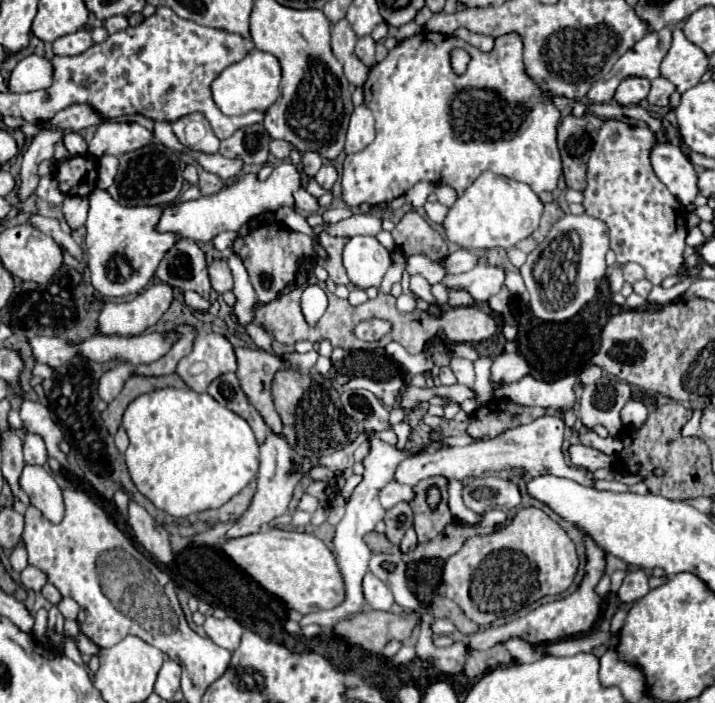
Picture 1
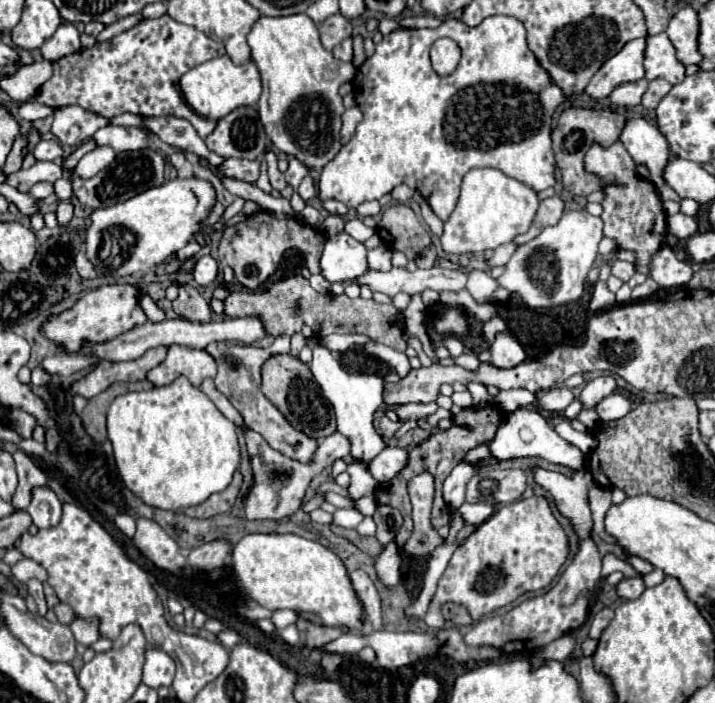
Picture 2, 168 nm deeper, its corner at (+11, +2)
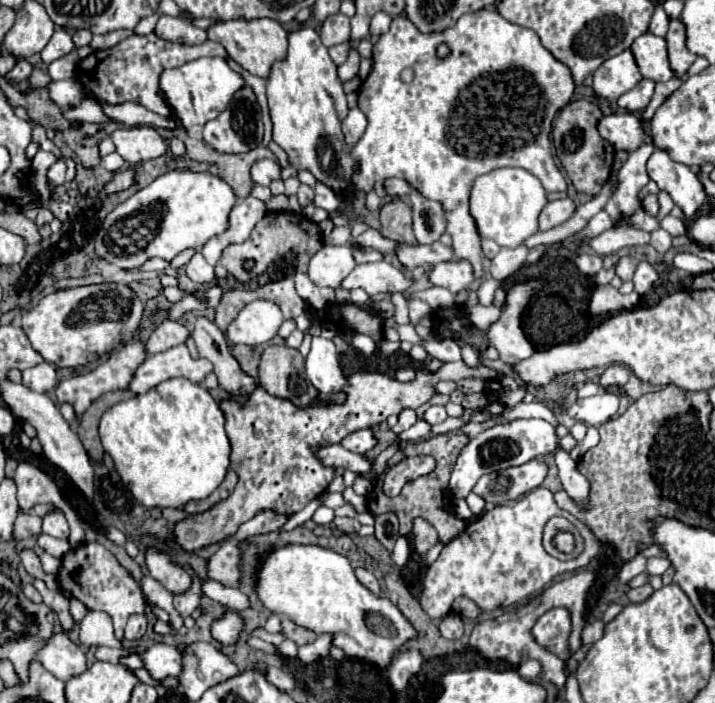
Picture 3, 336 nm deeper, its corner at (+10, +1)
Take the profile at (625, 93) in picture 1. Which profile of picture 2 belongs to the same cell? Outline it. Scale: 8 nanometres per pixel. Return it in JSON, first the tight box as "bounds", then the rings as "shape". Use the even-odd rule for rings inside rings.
{"bounds":[611,80,647,108],"shape":[[[637,80],[637,82],[629,82],[629,84],[621,84],[617,86],[613,92],[611,92],[611,102],[615,106],[621,106],[621,108],[633,108],[637,104],[641,104],[641,96],[645,94],[647,90],[647,80]]]}

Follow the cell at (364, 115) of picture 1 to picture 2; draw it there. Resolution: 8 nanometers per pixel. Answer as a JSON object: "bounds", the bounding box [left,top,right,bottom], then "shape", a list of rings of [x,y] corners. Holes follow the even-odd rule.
{"bounds":[341,106,363,144],"shape":[[[357,106],[345,110],[345,114],[343,114],[343,128],[341,128],[341,142],[343,144],[347,144],[351,140],[351,136],[355,134],[357,124],[361,120],[363,120],[363,114],[361,114],[361,110]]]}

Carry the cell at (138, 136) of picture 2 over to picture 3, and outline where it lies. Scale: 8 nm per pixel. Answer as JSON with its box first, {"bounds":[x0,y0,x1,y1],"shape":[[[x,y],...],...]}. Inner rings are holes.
{"bounds":[110,127,166,165],"shape":[[[122,127],[116,129],[110,139],[116,145],[116,153],[132,165],[166,153],[166,143],[154,127]]]}

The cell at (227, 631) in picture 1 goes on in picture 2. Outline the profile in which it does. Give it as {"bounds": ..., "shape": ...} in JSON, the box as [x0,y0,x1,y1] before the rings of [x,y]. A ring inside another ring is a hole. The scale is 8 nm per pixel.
{"bounds":[217,630,241,648],"shape":[[[225,630],[225,632],[221,632],[221,634],[217,634],[219,636],[219,642],[225,646],[225,648],[233,648],[235,644],[239,644],[241,642],[241,636],[237,634],[237,632],[233,632],[233,630]]]}

